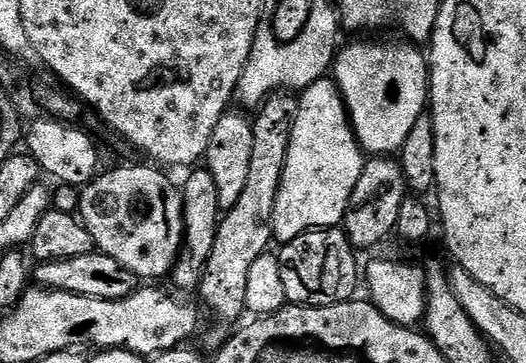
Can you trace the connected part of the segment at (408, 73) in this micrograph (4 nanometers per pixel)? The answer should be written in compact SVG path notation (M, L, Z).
M398 41L402 43L350 43L341 48L337 52L332 68L332 78L338 84L339 91L342 94L342 99L346 102L346 111L350 114L350 126L354 129L354 135L358 138L358 143L361 144L363 152L367 156L393 156L395 153L401 152L402 147L408 140L408 135L412 132L416 121L428 107L430 97L430 65L425 54L422 55L417 46L409 41Z

